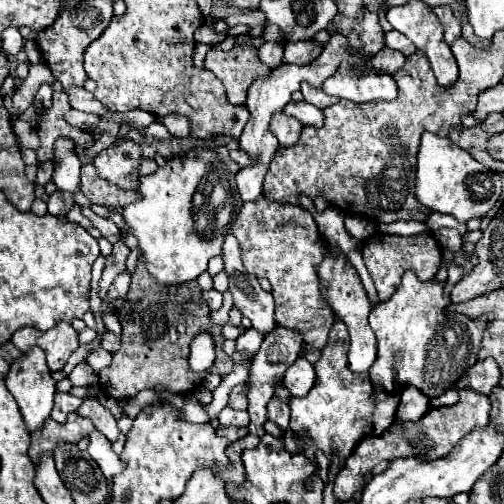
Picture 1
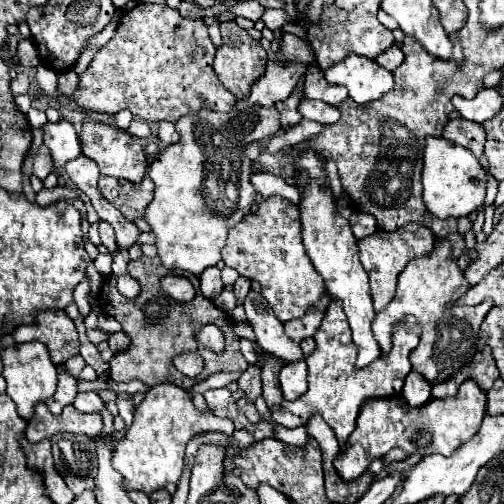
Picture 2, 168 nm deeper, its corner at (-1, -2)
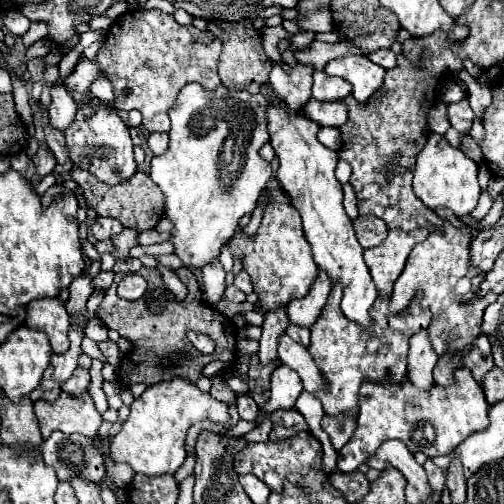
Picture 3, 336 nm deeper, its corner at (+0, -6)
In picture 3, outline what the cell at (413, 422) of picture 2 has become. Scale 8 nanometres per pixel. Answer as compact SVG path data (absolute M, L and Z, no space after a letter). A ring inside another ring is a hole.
M459 368L455 372L455 384L439 386L433 384L431 390L419 392L405 378L403 384L371 384L363 380L359 388L359 414L357 426L351 440L339 450L337 468L341 472L355 472L363 462L367 462L375 450L385 440L401 440L409 452L423 452L425 456L447 456L457 444L475 432L483 432L489 424L487 420L489 404L475 382L469 368Z

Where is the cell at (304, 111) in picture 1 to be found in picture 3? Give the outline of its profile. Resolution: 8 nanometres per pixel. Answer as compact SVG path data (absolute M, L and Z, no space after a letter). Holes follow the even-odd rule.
M309 100L303 108L303 114L317 122L319 126L335 126L339 128L347 120L347 106L345 102L319 102L319 100Z

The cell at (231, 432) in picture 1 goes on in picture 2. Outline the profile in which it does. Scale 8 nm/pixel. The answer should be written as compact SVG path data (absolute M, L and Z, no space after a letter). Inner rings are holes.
M228 388L206 390L206 392L204 392L204 398L206 398L206 404L210 404L210 408L212 408L218 416L228 416L228 418L234 422L236 430L240 430L240 428L246 428L246 430L248 430L250 422L248 422L246 416L238 410L236 400L232 398L232 394L230 394Z

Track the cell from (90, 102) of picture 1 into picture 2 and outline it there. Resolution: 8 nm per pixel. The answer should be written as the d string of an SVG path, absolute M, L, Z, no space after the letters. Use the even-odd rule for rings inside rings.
M74 70L68 72L58 72L58 90L66 96L72 96L78 84L78 74Z

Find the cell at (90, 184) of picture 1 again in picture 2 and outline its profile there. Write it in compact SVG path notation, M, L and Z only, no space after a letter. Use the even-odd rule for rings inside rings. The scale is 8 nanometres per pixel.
M100 176L98 190L130 222L144 218L144 208L152 202L154 196L154 184L152 180L148 180L148 176L144 176L144 180L138 184L128 180L120 182L118 178L110 178L110 176Z

